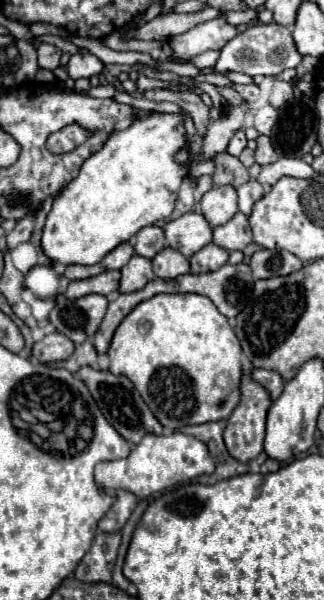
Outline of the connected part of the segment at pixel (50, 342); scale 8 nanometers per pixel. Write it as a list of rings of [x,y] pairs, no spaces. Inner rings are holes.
[[[54,331],[44,339],[40,339],[38,343],[34,343],[32,357],[38,359],[40,363],[54,363],[70,357],[72,351],[74,351],[74,343],[68,337],[64,337],[64,333]]]

